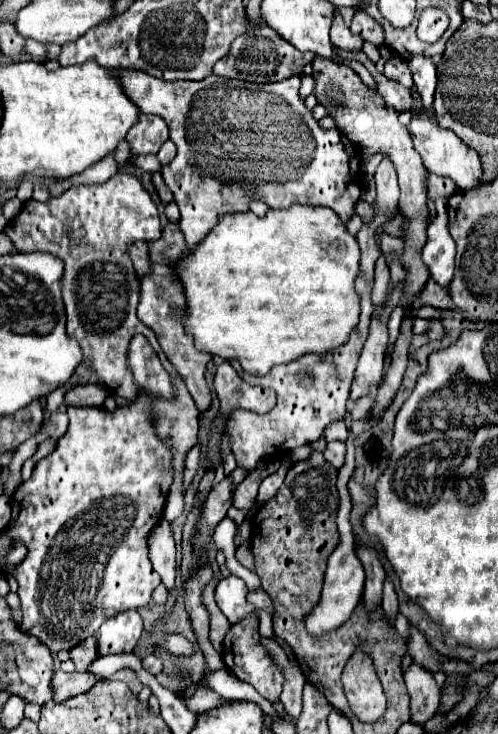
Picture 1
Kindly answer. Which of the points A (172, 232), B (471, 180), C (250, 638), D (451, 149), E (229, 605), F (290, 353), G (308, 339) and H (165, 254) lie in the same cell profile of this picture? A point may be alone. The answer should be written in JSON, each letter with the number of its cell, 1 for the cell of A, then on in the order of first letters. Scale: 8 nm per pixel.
{"A":1,"B":2,"C":3,"D":2,"E":4,"F":5,"G":5,"H":1}

